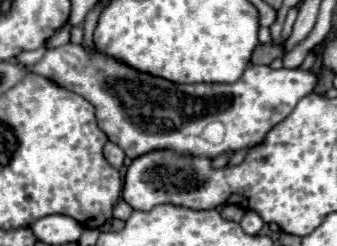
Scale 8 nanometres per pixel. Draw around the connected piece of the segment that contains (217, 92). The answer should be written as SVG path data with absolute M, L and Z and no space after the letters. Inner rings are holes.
M72 42L62 48L46 50L42 60L26 66L26 70L52 78L60 88L76 92L94 104L98 126L106 132L108 140L118 144L132 160L146 152L154 152L154 148L170 148L180 156L206 158L250 150L262 144L270 128L286 120L298 100L312 94L318 82L318 76L312 70L274 70L270 66L250 64L234 84L174 84L138 72L136 68L98 52L94 46L84 48L82 44ZM210 122L222 122L226 126L222 144L210 144L202 138L202 132Z

